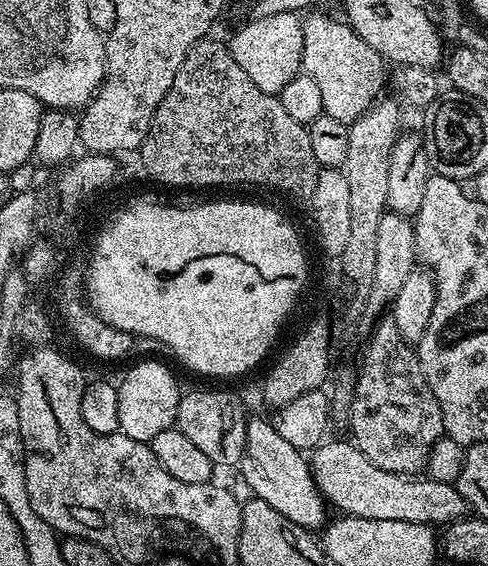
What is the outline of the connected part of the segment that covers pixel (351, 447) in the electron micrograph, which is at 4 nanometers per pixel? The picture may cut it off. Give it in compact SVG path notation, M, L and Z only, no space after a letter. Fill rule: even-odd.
M328 439L317 445L310 453L310 468L325 502L350 517L402 519L402 523L447 527L469 512L455 484L438 483L420 475L382 471L382 467L374 467L374 463L370 463L370 459L348 439Z

